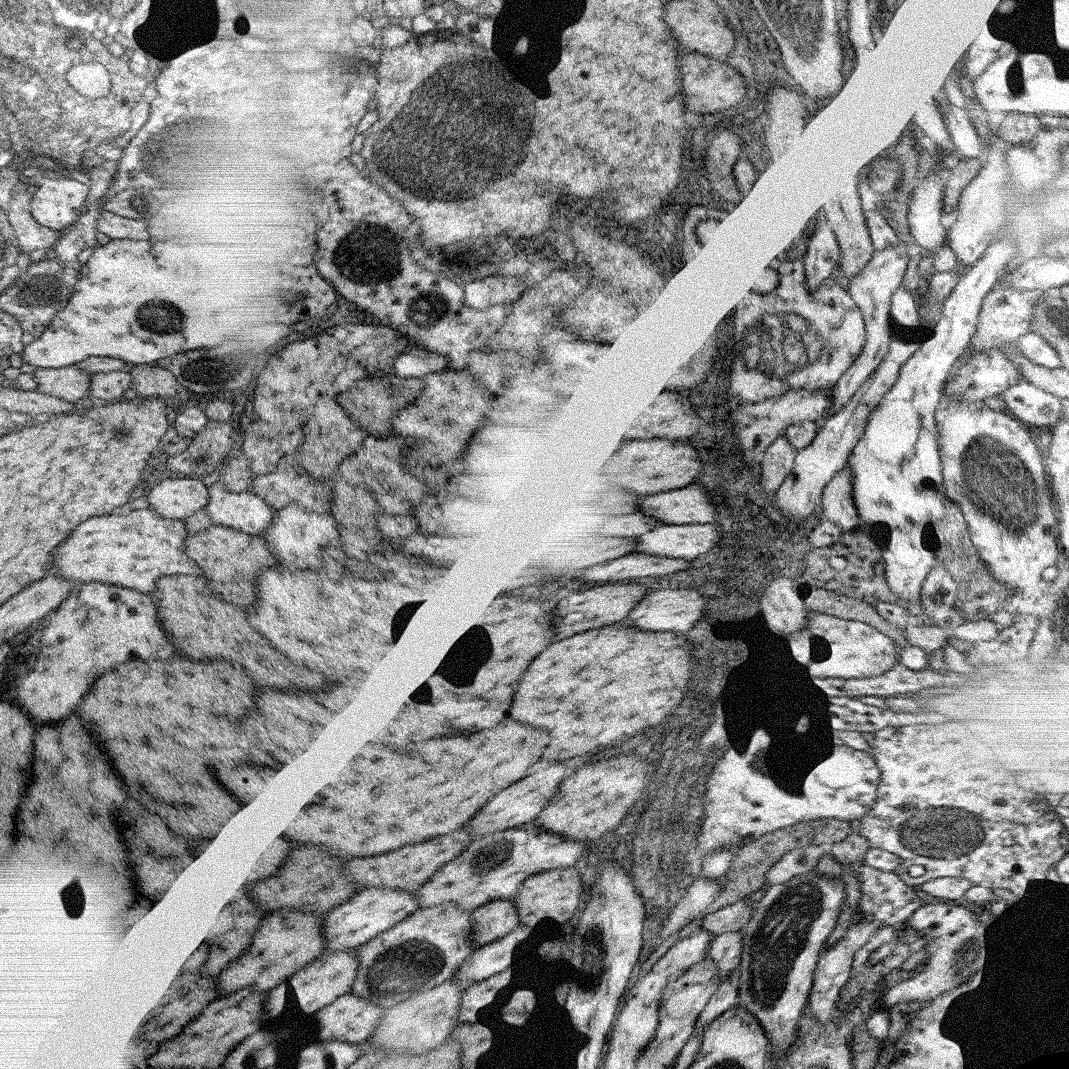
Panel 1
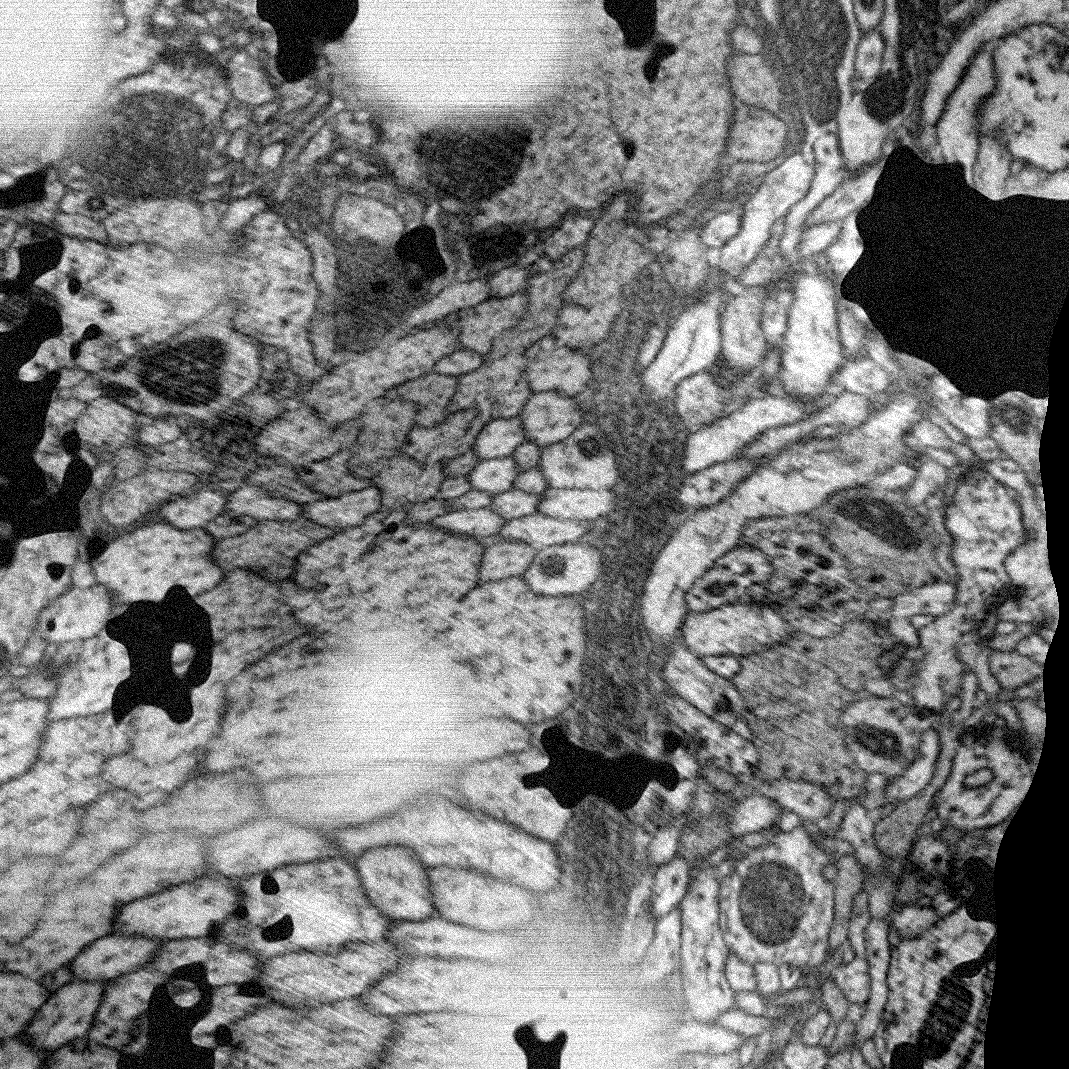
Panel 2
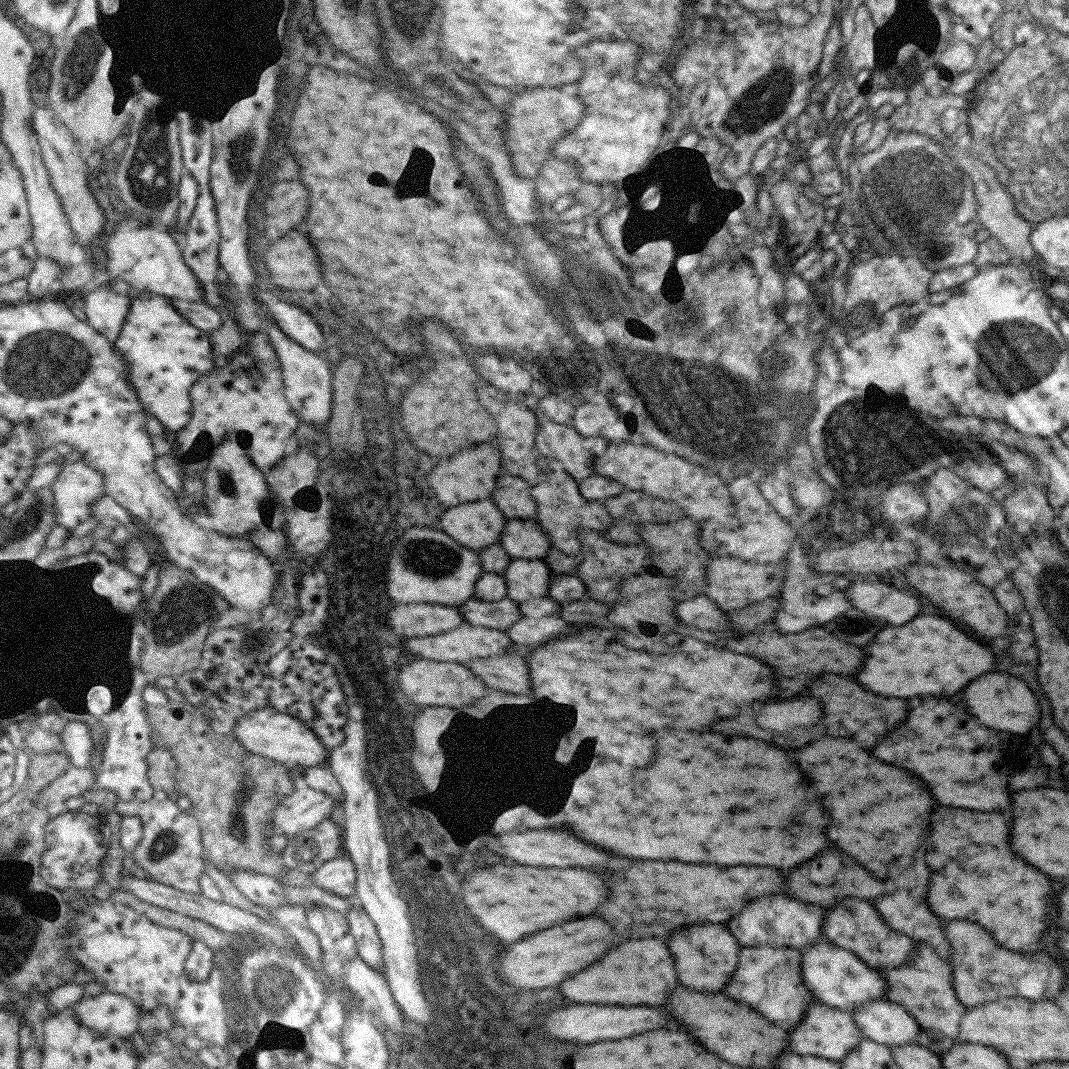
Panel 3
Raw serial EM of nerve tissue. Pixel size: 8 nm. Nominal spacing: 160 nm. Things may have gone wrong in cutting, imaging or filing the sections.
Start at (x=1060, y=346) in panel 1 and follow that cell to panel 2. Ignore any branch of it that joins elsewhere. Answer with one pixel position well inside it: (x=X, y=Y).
(x=1013, y=428)

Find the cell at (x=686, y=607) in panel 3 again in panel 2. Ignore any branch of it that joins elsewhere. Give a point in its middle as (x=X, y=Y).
(x=346, y=512)

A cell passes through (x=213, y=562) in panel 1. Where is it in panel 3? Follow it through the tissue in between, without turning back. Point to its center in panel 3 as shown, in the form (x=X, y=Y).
(x=800, y=657)

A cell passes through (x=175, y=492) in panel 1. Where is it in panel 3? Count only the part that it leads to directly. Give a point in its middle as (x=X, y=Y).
(x=897, y=607)

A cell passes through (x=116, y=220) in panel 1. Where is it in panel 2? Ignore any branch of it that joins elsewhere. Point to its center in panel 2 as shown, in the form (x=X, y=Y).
(x=78, y=226)

